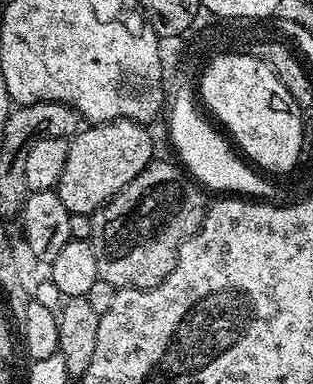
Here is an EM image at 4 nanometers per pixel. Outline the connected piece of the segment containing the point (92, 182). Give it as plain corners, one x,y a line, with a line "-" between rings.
114,119
108,123
96,123
82,128
69,142
69,157
65,157
65,169
61,169
59,186
61,205
73,214
92,216
133,177
137,177
151,162
155,147
151,144
148,128
132,119

